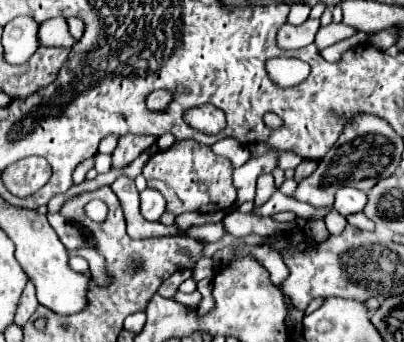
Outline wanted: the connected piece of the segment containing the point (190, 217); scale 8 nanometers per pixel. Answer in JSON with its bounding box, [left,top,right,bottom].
[175,213,225,235]

